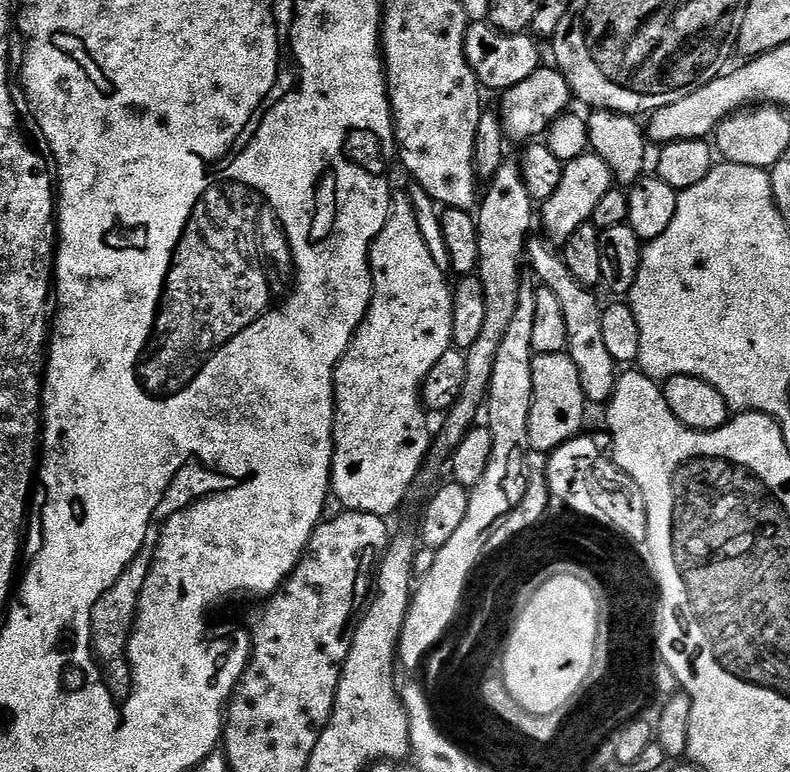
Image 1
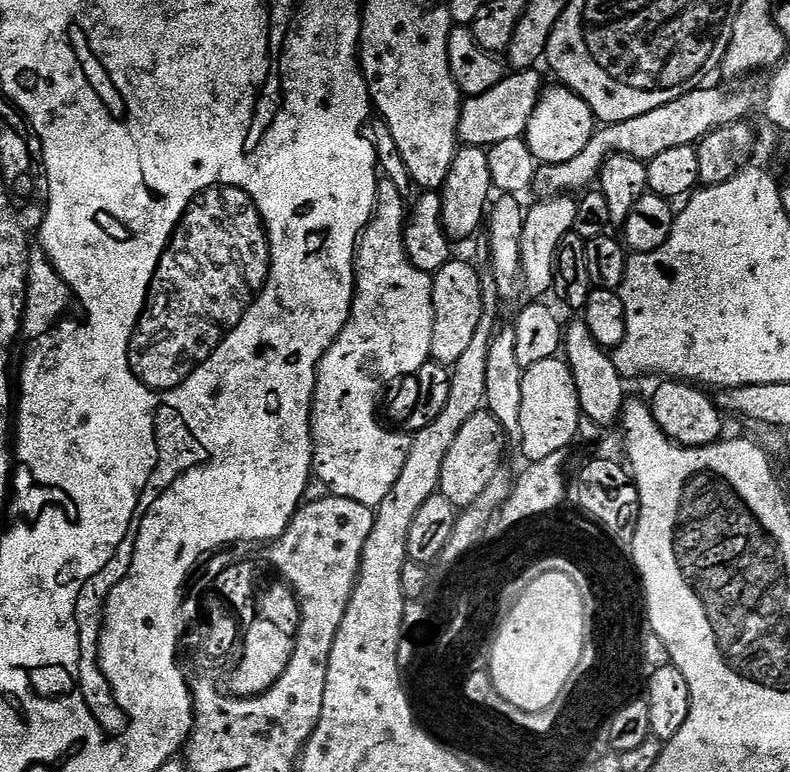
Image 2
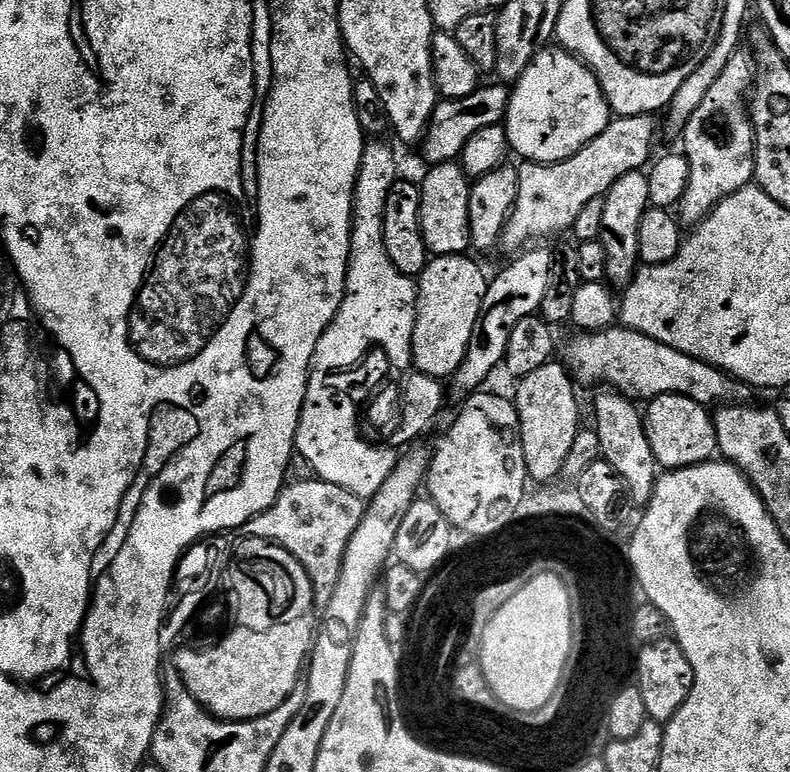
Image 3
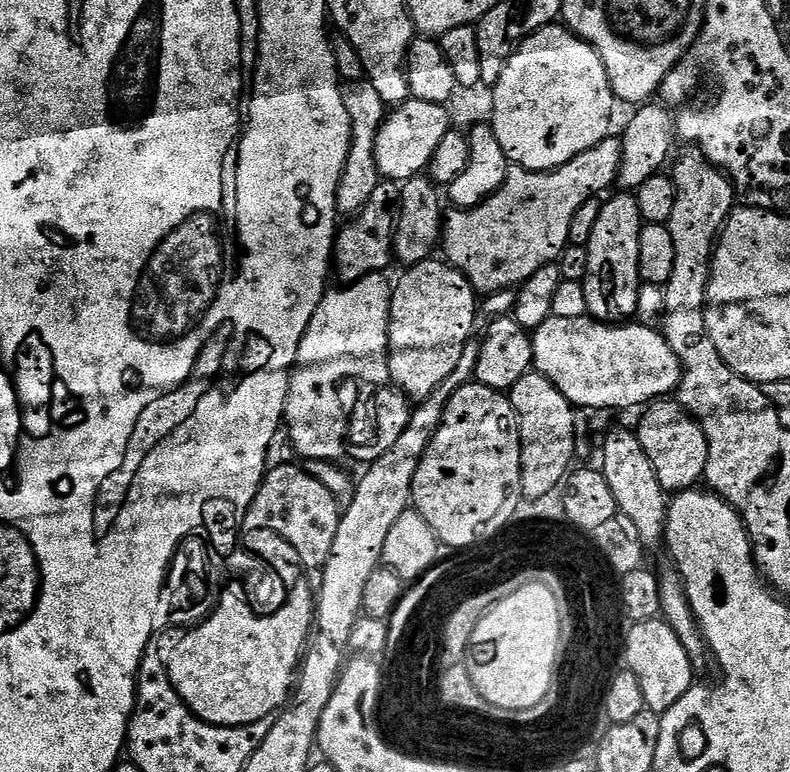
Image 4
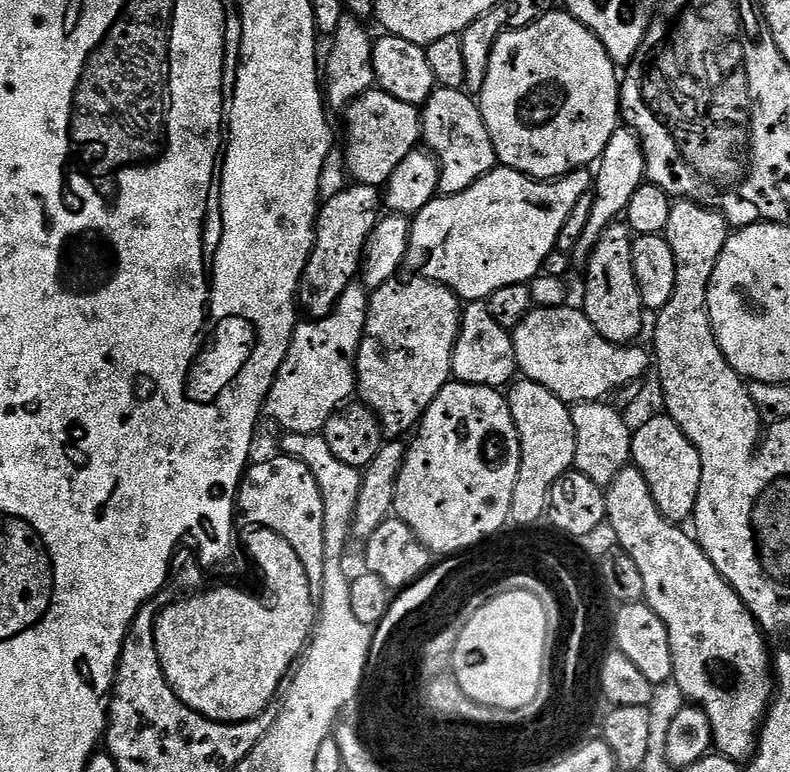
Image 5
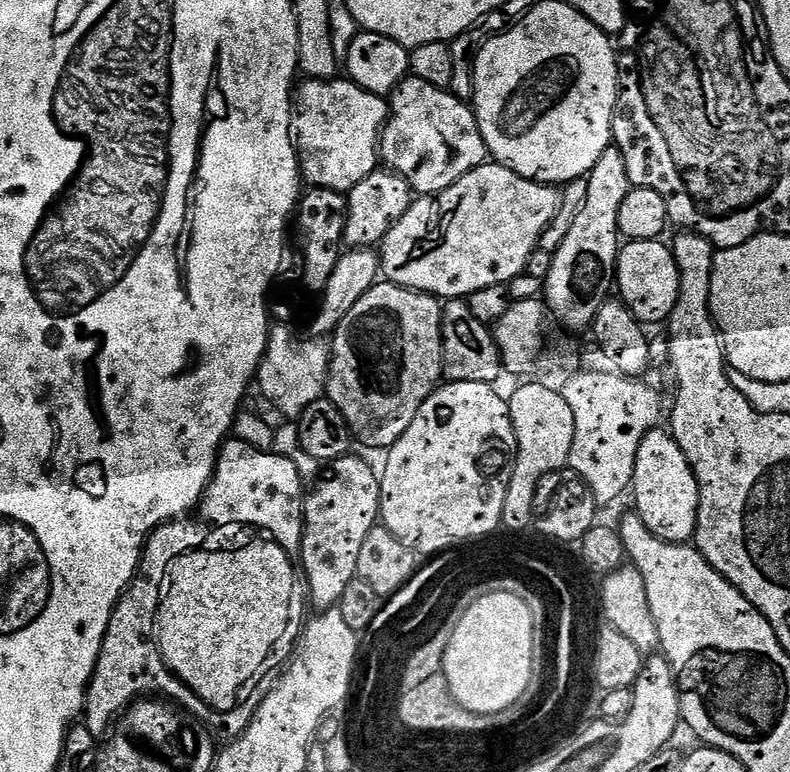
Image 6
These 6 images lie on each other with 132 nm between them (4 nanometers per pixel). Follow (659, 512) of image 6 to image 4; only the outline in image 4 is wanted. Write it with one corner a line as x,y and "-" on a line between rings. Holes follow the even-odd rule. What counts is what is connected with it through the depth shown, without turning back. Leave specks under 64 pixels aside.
661,398
647,405
643,412
644,417
640,420
640,428
635,429
635,434
644,444
646,454
654,465
654,474
658,474
658,482
664,487
665,493
675,494
695,489
699,485
696,483
704,480
704,471
708,461
708,439
704,433
704,427
672,398

